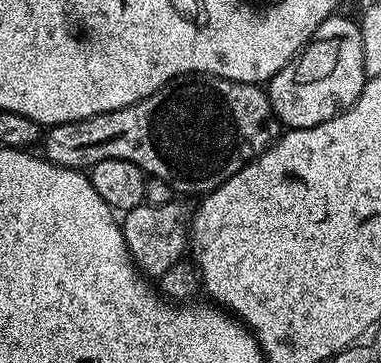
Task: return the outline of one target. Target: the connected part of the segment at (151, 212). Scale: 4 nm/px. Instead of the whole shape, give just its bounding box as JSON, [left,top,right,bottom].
[120,201,191,281]

